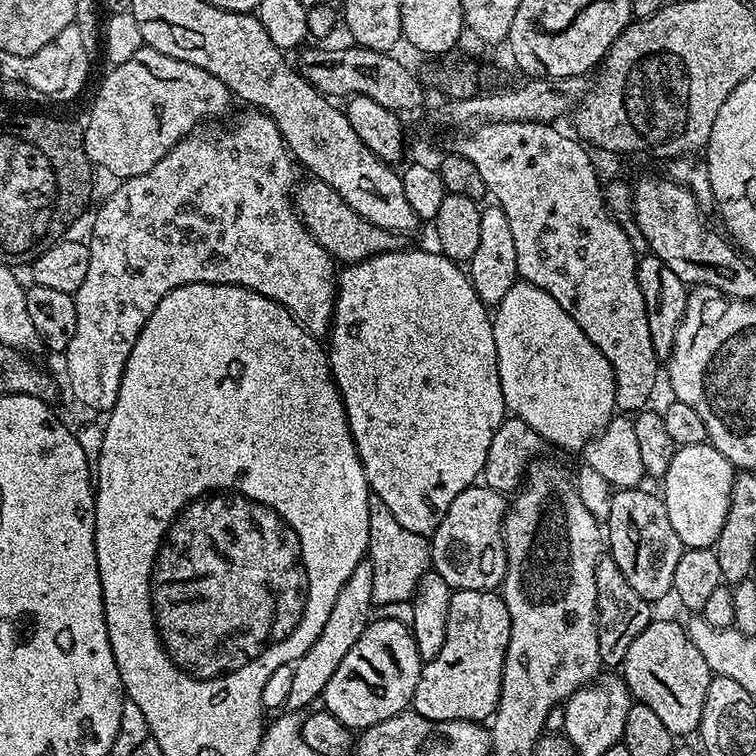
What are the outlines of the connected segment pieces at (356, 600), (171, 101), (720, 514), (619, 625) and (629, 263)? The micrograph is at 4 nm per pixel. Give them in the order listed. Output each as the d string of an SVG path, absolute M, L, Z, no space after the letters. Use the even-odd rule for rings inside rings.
M367 558L358 562L354 566L354 571L350 578L338 590L338 598L334 598L334 606L330 609L330 618L326 618L326 626L322 626L322 634L318 634L318 642L302 654L296 663L291 665L292 681L288 684L288 705L292 710L307 709L314 700L319 701L326 690L326 682L338 670L338 665L346 654L350 654L350 646L362 638L362 634L368 628L370 621L374 616L374 605L372 595L374 594L374 570L370 566ZM305 707L305 708L304 708Z
M147 46L140 48L138 54L134 54L134 58L130 58L130 62L122 62L109 67L107 70L109 72L105 74L104 81L101 82L100 89L97 90L96 97L92 100L92 109L88 112L88 124L85 123L83 125L84 149L88 159L92 161L97 169L105 168L110 175L116 176L115 179L117 181L129 180L138 174L146 174L146 170L150 170L150 166L154 166L154 162L162 159L178 141L192 135L193 132L197 131L198 126L208 122L203 122L203 120L208 120L211 116L222 115L227 110L228 103L233 103L234 100L232 93L228 91L228 87L222 82L218 82L218 78L214 78L214 74L206 74L206 70L202 70L202 66L190 66L190 62L182 62L178 58L170 58L166 54Z
M705 442L677 447L670 470L666 470L662 478L662 499L670 526L674 526L674 534L678 534L685 548L710 548L715 545L718 534L722 534L722 522L726 522L733 479L732 463L718 454L713 444Z
M610 554L601 555L598 566L594 570L594 590L596 591L596 633L598 634L598 654L601 665L616 670L621 667L626 658L626 650L630 650L630 642L646 630L653 619L649 601L643 600L626 582L626 574L618 570L618 562Z
M498 122L497 124L484 124L481 128L475 129L458 148L459 155L470 158L474 166L478 169L478 174L482 174L482 182L486 182L488 196L505 212L509 219L511 233L514 234L514 245L517 251L517 270L521 281L528 281L536 287L540 287L554 298L562 306L566 314L574 318L574 322L582 328L582 331L590 341L606 356L616 379L616 408L624 414L635 414L645 407L648 395L652 392L652 387L656 384L656 363L658 357L654 350L654 342L650 342L650 322L646 322L646 310L642 302L642 290L638 290L638 278L636 277L636 261L638 254L630 246L630 238L618 226L618 222L613 220L608 214L608 207L604 204L604 194L602 191L602 179L596 173L596 168L592 165L593 153L575 135L567 136L564 132L559 132L556 124L539 124L538 122Z

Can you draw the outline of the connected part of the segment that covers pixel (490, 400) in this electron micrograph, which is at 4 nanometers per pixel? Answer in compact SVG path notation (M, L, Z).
M405 246L398 252L378 254L347 265L339 273L336 308L332 311L332 330L326 340L326 351L371 495L382 498L382 502L386 502L386 510L390 510L390 514L394 514L394 518L398 518L398 523L406 526L406 530L414 530L414 534L427 537L436 529L438 522L442 522L446 510L450 510L450 502L454 502L462 490L473 487L481 479L494 430L498 430L506 418L489 305L480 300L469 279L469 273L457 261L451 260L439 250L423 252L420 248Z

